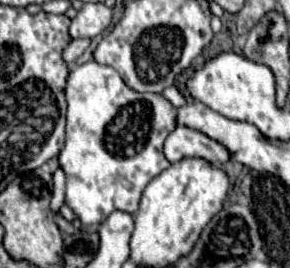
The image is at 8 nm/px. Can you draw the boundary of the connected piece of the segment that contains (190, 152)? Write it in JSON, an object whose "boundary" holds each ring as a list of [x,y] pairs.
{"boundary":[[[179,125],[175,131],[169,133],[169,137],[165,139],[163,151],[171,163],[177,163],[187,157],[189,159],[199,157],[199,159],[205,159],[213,165],[221,165],[233,157],[231,151],[225,145],[221,145],[219,141],[207,137],[201,131],[183,127],[183,125]]]}

